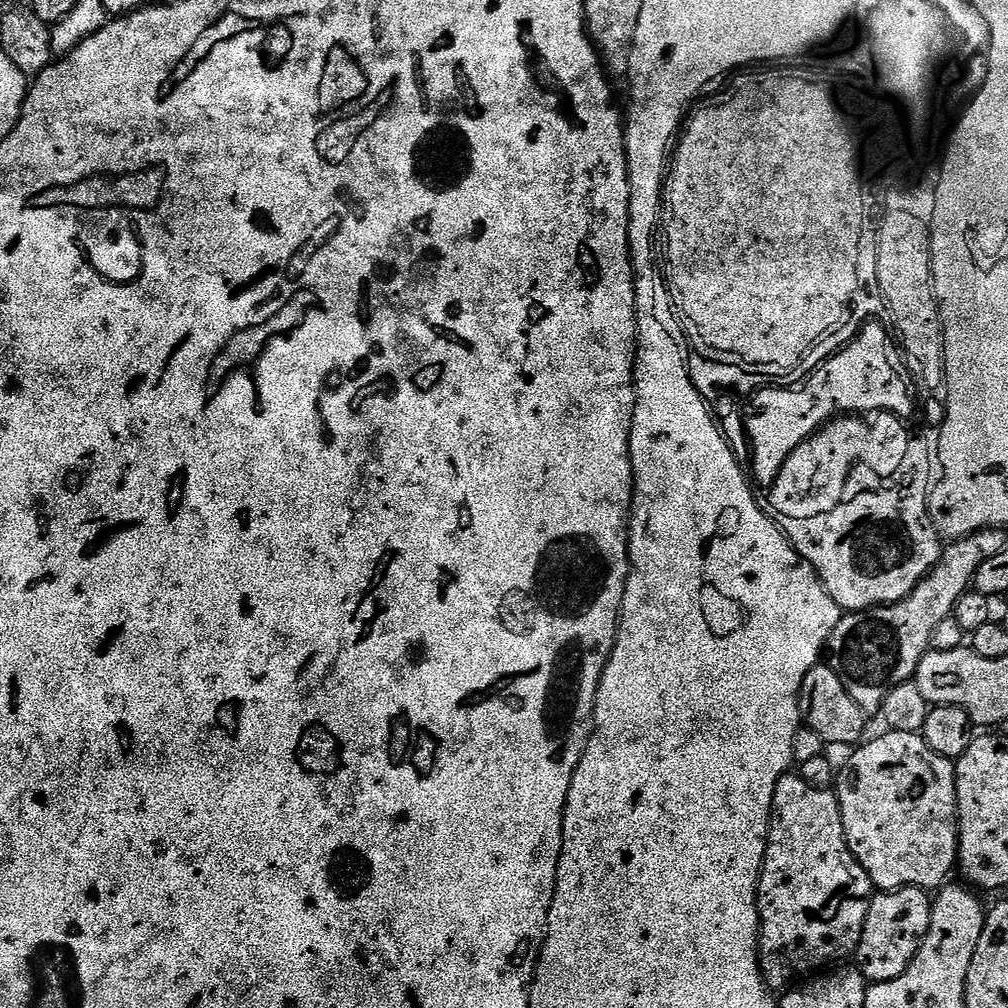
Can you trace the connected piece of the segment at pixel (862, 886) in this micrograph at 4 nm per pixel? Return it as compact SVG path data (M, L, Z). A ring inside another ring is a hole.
M798 774L782 777L774 790L772 822L768 825L768 845L756 895L760 911L760 971L764 973L764 982L769 989L787 989L801 979L800 972L815 973L837 962L847 961L844 959L847 956L849 959L860 944L868 902L873 895L872 879L866 870L862 870L844 841L842 814L835 791L810 786L810 782Z

